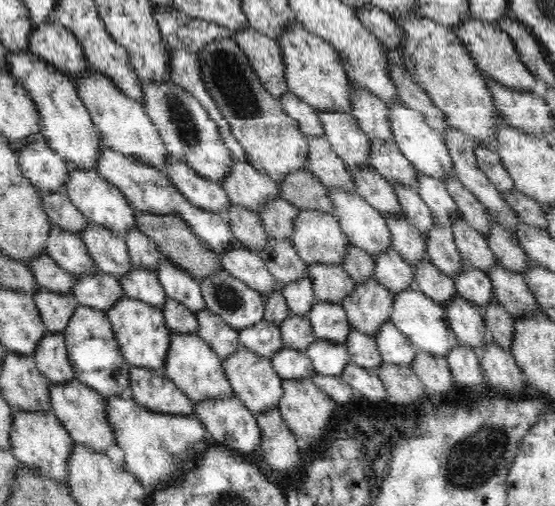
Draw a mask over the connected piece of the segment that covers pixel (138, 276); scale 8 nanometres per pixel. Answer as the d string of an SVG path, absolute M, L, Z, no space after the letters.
M134 266L123 279L119 279L119 284L123 292L129 297L134 297L139 301L144 301L155 308L162 308L167 301L167 294L157 277L157 273L145 269L144 267Z

